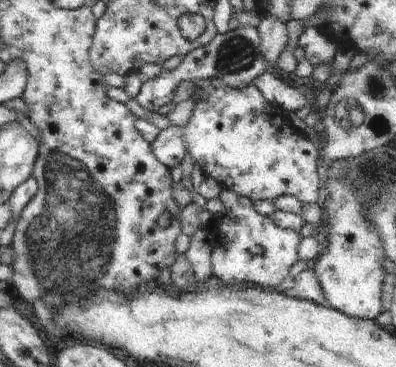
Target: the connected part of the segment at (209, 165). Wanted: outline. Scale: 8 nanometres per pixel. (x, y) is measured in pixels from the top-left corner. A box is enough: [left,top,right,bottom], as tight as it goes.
[150,80,324,203]

